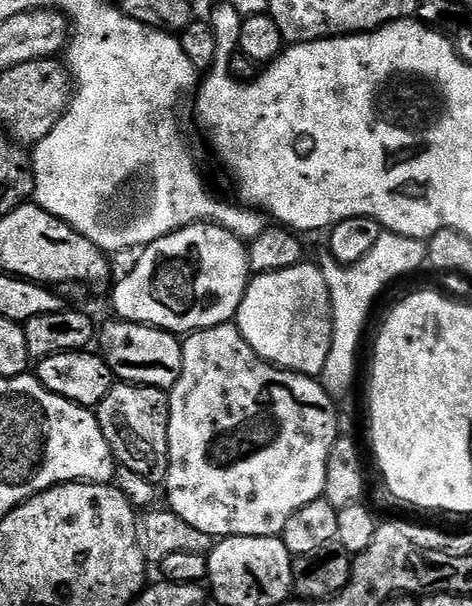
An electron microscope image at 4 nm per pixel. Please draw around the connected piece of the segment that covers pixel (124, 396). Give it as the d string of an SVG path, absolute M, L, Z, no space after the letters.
M113 383L110 394L102 398L100 407L95 409L96 421L110 446L117 465L128 467L155 486L168 478L168 392L162 388L143 388L140 384Z

